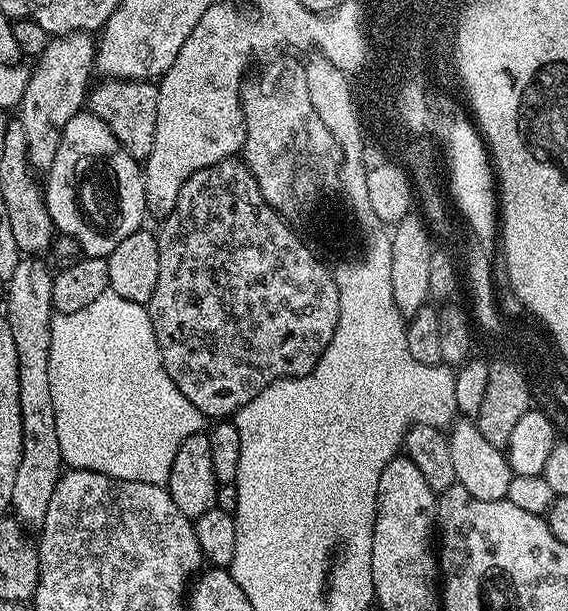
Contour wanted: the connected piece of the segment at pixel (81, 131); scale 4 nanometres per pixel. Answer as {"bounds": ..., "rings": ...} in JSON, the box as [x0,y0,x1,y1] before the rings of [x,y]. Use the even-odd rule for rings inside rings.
{"bounds":[45,111,148,257],"rings":[[[80,111],[73,115],[73,119],[69,119],[69,123],[65,123],[57,155],[53,155],[53,163],[46,170],[45,177],[45,196],[51,222],[59,233],[73,235],[73,239],[81,243],[86,256],[108,257],[113,247],[117,247],[121,239],[133,235],[133,231],[144,224],[143,217],[148,216],[142,164],[133,155],[129,155],[129,151],[121,147],[113,131],[109,131],[109,127],[105,127],[105,123],[101,123],[101,119],[97,119],[97,115],[89,111]]]}

